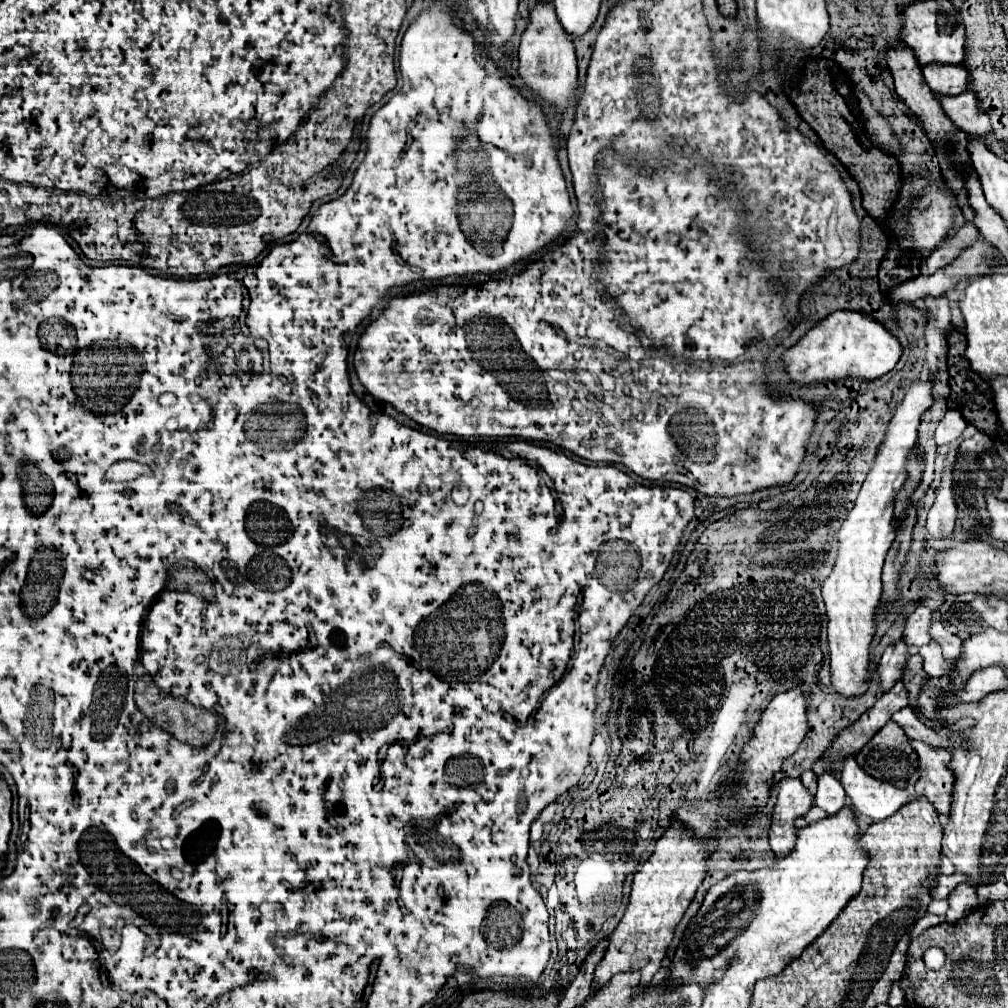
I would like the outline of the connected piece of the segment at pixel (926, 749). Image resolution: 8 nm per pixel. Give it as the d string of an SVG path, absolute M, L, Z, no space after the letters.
M912 740L918 760L920 760L920 780L916 782L916 794L924 796L934 802L936 810L940 814L950 812L950 800L952 800L952 772L944 766L950 760L950 752L942 748L934 748L922 740Z

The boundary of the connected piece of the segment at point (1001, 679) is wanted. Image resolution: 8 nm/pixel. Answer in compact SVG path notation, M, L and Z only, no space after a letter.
M990 666L990 668L980 670L978 674L972 674L966 688L958 692L958 698L960 698L960 702L978 702L988 692L1002 690L1002 686L1006 686L1006 676L1004 676L1002 668Z

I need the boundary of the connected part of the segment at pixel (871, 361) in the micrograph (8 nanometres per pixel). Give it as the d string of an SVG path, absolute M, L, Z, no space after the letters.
M834 312L810 328L794 346L790 346L782 354L782 364L792 382L802 386L818 386L826 380L880 378L896 366L900 354L900 342L872 316L860 312Z

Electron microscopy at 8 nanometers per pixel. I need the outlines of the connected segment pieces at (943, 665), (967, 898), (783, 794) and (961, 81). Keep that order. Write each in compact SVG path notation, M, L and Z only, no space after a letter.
M934 640L930 644L926 644L926 646L922 646L918 654L924 658L924 672L928 676L940 678L940 676L944 676L950 670L952 662L942 656L942 650L940 650L940 646Z
M958 884L950 892L950 896L948 896L950 908L946 912L946 922L950 922L950 924L958 922L980 906L976 890L978 890L978 886L974 886L974 884Z
M784 778L778 782L778 802L772 814L770 848L774 854L788 854L796 842L794 820L804 816L814 804L812 792L802 784L800 778Z
M932 63L922 66L922 74L932 92L955 96L967 90L968 73L964 64Z

